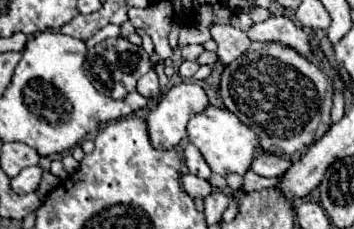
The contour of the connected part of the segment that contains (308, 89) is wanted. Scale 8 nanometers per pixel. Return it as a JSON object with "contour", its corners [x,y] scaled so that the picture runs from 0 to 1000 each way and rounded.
{"contour":[[[723,188],[633,293],[621,336],[621,424],[701,563],[729,590],[734,651],[763,677],[842,703],[887,624],[904,520],[938,467],[944,380],[927,328],[870,249],[797,188]]]}

